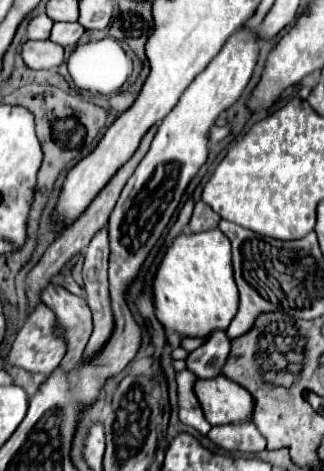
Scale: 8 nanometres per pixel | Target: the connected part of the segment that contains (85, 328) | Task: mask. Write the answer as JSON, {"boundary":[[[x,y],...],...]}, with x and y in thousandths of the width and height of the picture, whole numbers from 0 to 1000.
{"boundary":[[[151,603],[133,616],[127,637],[157,658],[170,658],[182,675],[182,705],[194,705],[207,718],[207,756],[194,760],[188,777],[213,786],[256,756],[262,730],[275,726],[281,713],[287,684],[275,650],[250,628],[219,624],[207,611],[182,603]]]}

